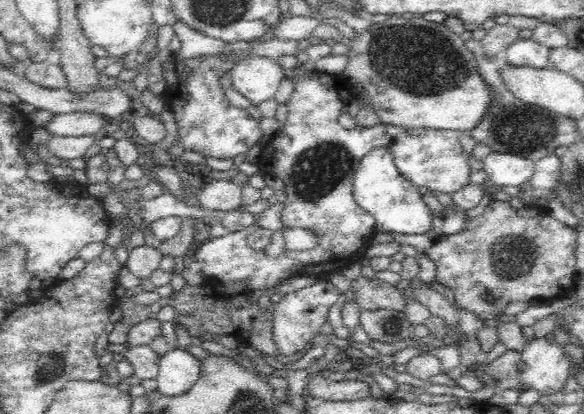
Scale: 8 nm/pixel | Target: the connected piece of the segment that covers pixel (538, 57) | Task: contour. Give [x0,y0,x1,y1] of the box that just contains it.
[500,38,551,68]

